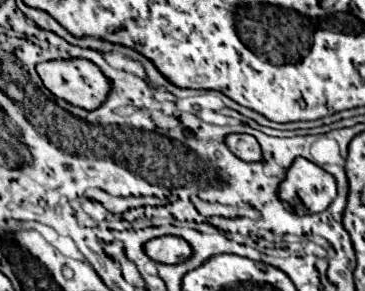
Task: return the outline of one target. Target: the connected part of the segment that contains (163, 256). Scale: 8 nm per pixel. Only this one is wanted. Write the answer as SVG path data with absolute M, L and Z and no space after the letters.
M167 235L151 239L145 245L145 253L157 263L179 263L191 257L191 245L187 245L187 241L183 241L181 237Z

